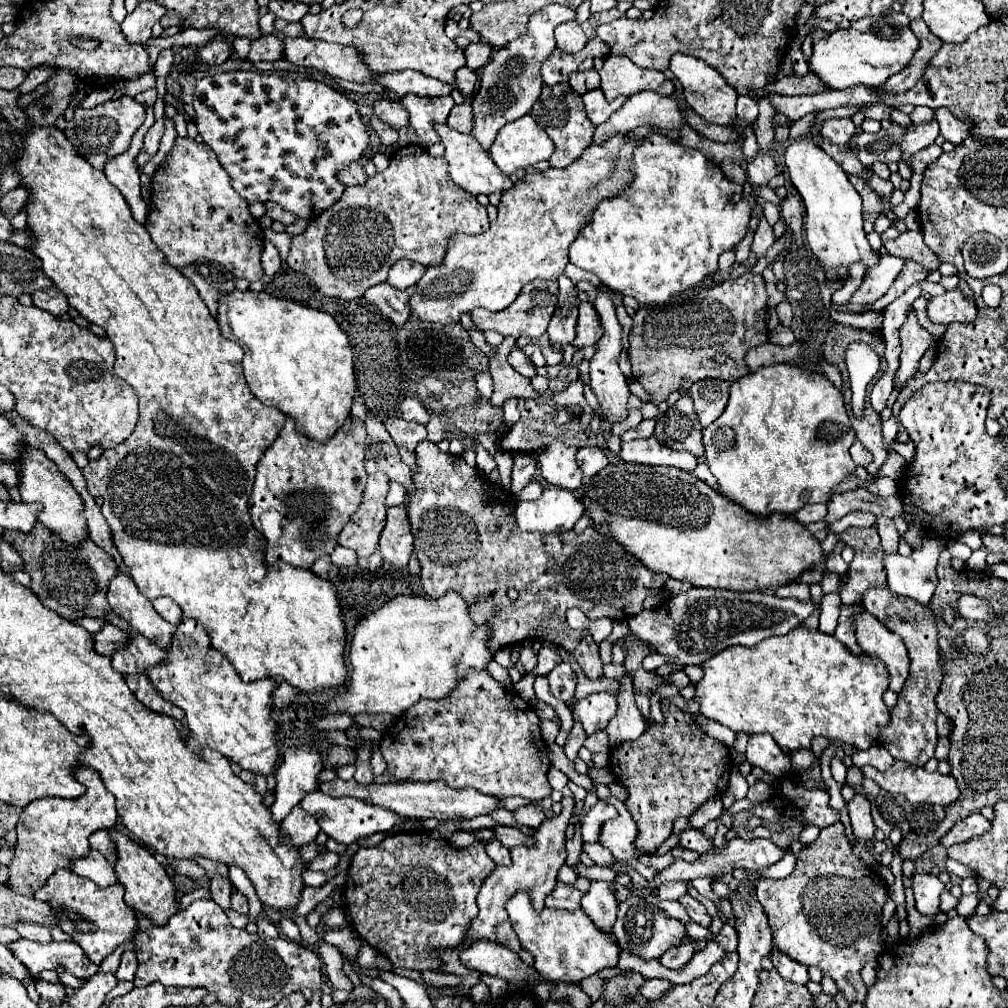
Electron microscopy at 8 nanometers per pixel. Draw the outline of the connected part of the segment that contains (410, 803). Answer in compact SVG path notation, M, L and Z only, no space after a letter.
M334 778L330 782L318 784L318 790L328 796L352 796L366 804L388 808L404 818L410 820L424 820L424 818L436 818L436 820L452 820L452 818L476 818L482 814L488 814L498 808L498 798L480 794L478 790L452 790L446 782L396 782L396 784L368 784L362 786L356 780L342 780Z

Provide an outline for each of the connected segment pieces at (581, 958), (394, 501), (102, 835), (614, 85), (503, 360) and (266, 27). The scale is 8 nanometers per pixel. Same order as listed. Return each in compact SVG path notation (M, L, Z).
M528 890L516 892L508 904L506 910L512 920L512 928L522 944L524 950L528 950L534 956L534 968L544 980L550 982L580 982L592 974L596 974L602 968L616 966L618 964L618 952L620 948L614 944L614 938L592 924L592 920L582 912L568 912L558 908L542 908L542 912L536 912L532 906L532 898Z
M398 484L396 486L390 486L390 492L388 492L388 498L385 500L386 507L398 506L404 502L404 488Z
M96 830L96 832L90 836L90 848L102 852L110 864L116 862L116 846L114 846L114 842L110 840L108 830Z
M608 56L600 68L602 92L608 102L618 96L632 96L642 90L652 90L662 96L674 94L674 84L658 70L638 68L632 60L624 56Z
M504 338L500 346L494 348L492 356L488 356L488 370L494 380L494 392L490 402L494 406L502 406L506 398L536 398L538 392L532 388L530 380L512 370L508 364L508 354L516 348L516 338Z
M268 12L266 15L262 16L259 20L259 26L263 34L276 34L280 40L284 40L284 34L278 34L274 28L274 21L276 17L271 12Z

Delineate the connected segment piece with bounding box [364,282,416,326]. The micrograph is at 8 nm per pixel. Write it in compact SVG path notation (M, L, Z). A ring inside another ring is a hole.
M382 282L382 284L376 284L376 286L368 288L364 298L370 304L378 306L382 310L382 314L388 316L396 326L400 326L410 316L410 308L408 308L410 304L408 302L410 302L414 292L416 292L414 286L408 288L408 290L396 290L392 286L388 286L386 282Z

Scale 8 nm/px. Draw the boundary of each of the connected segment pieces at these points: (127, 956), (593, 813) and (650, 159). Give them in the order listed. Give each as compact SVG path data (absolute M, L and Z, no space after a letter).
M126 950L122 954L122 960L120 960L120 968L116 970L116 978L118 980L134 980L134 972L136 972L136 966L138 966L138 960L136 960L136 954L132 950Z
M598 800L580 820L580 832L584 842L598 842L600 826L616 816L616 808L604 800Z
M652 134L636 148L634 180L622 196L604 200L578 238L570 244L570 262L600 278L604 286L644 304L662 304L672 294L684 292L698 284L704 276L718 270L718 256L736 246L746 236L750 220L750 204L742 198L736 206L728 202L730 194L742 194L742 186L724 178L720 166L710 164L700 150L674 144L662 134Z

